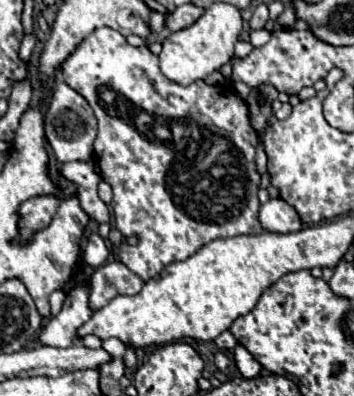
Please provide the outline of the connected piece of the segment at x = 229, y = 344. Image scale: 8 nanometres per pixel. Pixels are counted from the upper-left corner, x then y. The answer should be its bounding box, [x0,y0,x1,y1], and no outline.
[215,331,237,351]

